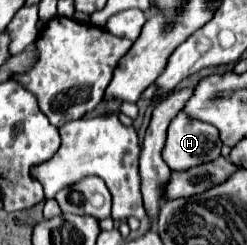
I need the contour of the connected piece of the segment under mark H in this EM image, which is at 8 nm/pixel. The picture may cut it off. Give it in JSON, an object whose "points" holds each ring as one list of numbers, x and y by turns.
{"points":[[179,112,167,130,163,160,173,172,189,170,203,162,215,160,221,154,219,132,205,122,191,120]]}

